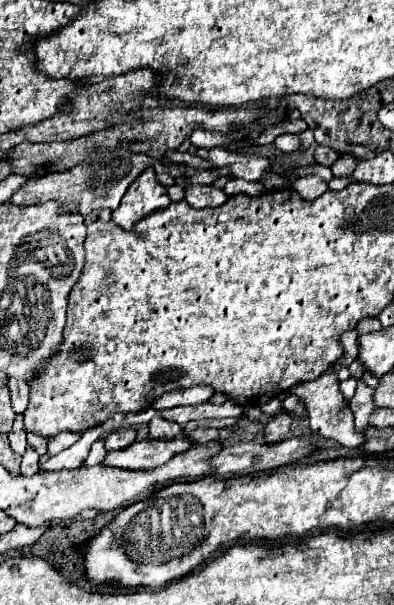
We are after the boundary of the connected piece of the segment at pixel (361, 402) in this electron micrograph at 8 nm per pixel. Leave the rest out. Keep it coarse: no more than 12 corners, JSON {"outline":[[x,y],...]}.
{"outline":[[358,381],[350,401],[358,431],[366,431],[368,417],[376,409],[374,389]]}

